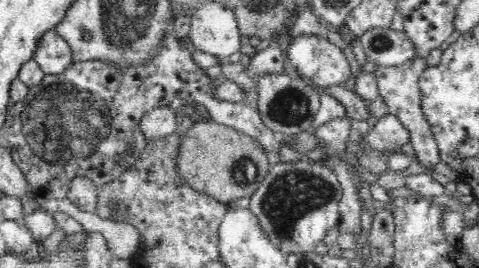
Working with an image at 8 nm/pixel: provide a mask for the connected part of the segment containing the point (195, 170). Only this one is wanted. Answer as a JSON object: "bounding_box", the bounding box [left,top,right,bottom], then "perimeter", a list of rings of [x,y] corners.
{"bounding_box":[178,121,270,204],"perimeter":[[[212,121],[194,123],[182,137],[178,170],[193,189],[228,204],[242,197],[251,197],[261,187],[270,169],[268,152],[258,140],[232,127]]]}

